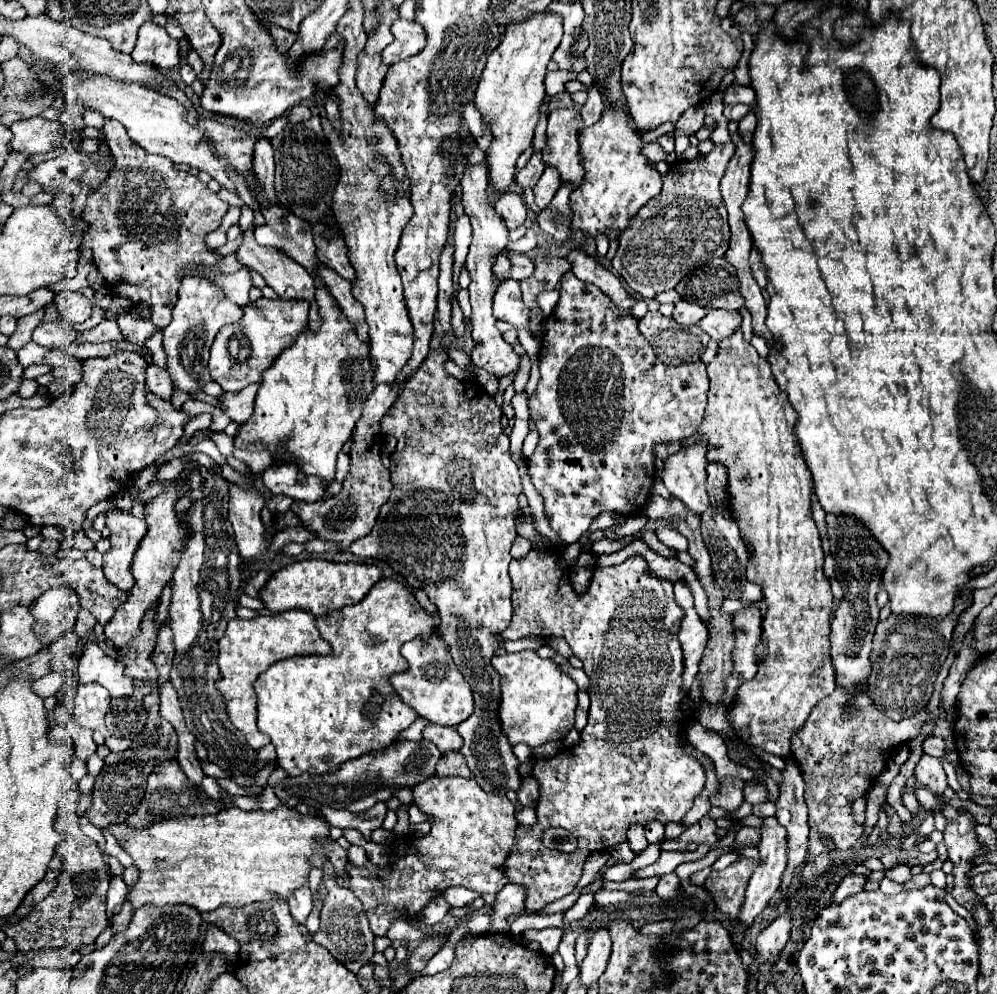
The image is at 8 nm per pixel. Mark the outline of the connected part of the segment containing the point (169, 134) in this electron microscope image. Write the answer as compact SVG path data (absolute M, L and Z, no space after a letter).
M69 74L62 80L64 108L59 116L58 121L66 128L85 128L83 126L83 112L87 108L93 108L97 112L101 112L105 118L113 118L117 122L121 122L125 128L127 128L127 134L133 142L137 142L143 150L151 152L151 154L161 154L161 156L167 156L171 162L175 164L187 164L187 166L193 166L193 168L199 168L201 172L207 172L213 180L217 180L221 184L221 188L227 188L229 192L235 192L233 188L233 182L229 180L229 168L233 168L233 172L241 172L241 178L245 178L245 182L249 184L253 196L263 204L263 206L271 206L271 202L265 200L265 192L261 190L261 186L257 186L255 182L255 176L253 176L253 148L255 148L255 142L257 142L257 136L259 134L265 134L268 137L274 137L285 129L288 124L287 115L283 115L263 126L261 128L251 128L241 124L241 126L235 126L235 124L229 124L229 122L223 122L223 120L229 120L229 118L223 118L223 116L199 116L197 118L197 124L189 124L185 120L185 106L179 102L179 100L173 100L169 96L161 96L159 92L151 90L151 88L145 88L145 86L139 86L139 84L129 84L129 82L117 82L117 80L111 80L111 78L87 78L87 80L74 80Z

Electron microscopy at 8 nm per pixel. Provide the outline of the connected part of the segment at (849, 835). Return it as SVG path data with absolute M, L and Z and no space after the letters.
M835 688L835 692L827 698L823 698L811 712L811 716L807 718L805 726L795 734L793 738L793 756L797 758L797 762L801 764L801 772L803 772L803 780L805 780L805 802L809 808L809 853L810 855L819 855L823 852L829 852L821 840L819 834L835 834L835 844L837 848L851 848L863 834L863 828L859 824L855 824L853 816L851 816L851 808L849 804L859 798L865 796L867 788L877 780L879 772L883 770L883 766L889 762L889 758L893 756L893 752L897 750L897 746L901 742L909 742L917 736L921 724L929 718L925 710L921 710L919 714L905 718L901 722L893 722L889 716L885 716L883 712L879 712L873 702L869 700L869 694L863 692L859 696L853 698L853 702L861 708L861 712L857 716L847 716L843 706L849 702L849 698L845 696L845 692L841 692L841 688Z

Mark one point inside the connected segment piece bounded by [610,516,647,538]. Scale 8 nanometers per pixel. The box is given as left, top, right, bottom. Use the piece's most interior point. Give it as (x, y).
(633, 523)

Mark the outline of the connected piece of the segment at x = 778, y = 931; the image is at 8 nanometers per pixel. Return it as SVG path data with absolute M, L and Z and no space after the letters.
M791 910L783 912L781 916L777 916L757 938L757 952L759 952L759 960L769 964L775 960L775 956L785 948L789 934L791 934L791 926L793 926L793 918L791 918Z

